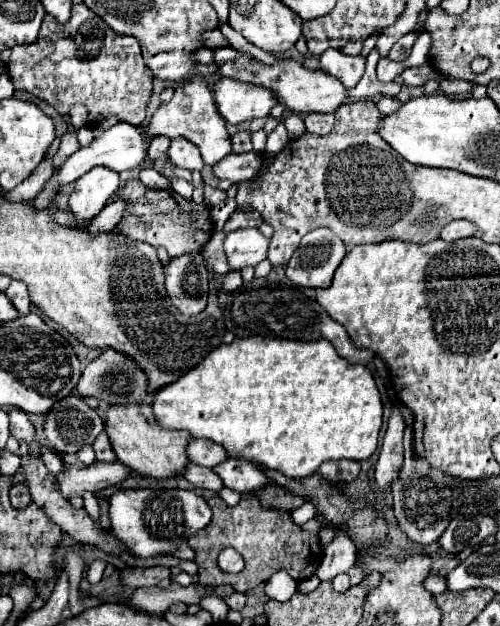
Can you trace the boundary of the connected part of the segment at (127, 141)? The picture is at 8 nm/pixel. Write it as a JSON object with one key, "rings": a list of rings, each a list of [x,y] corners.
{"rings":[[[125,121],[117,123],[115,127],[107,129],[101,137],[95,137],[93,143],[89,147],[81,147],[79,151],[75,151],[55,173],[53,177],[49,179],[49,183],[45,185],[45,189],[33,199],[33,205],[35,209],[41,209],[41,207],[47,207],[47,203],[53,199],[53,195],[59,191],[61,185],[65,183],[71,183],[75,179],[79,179],[83,173],[87,173],[91,167],[95,165],[105,165],[105,167],[113,167],[115,171],[125,171],[125,169],[137,169],[145,157],[147,157],[147,151],[149,151],[149,145],[151,145],[151,137],[145,133],[143,127],[135,127],[135,125],[129,125]]]}

